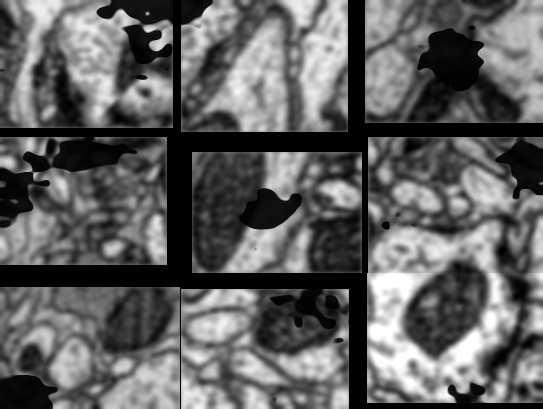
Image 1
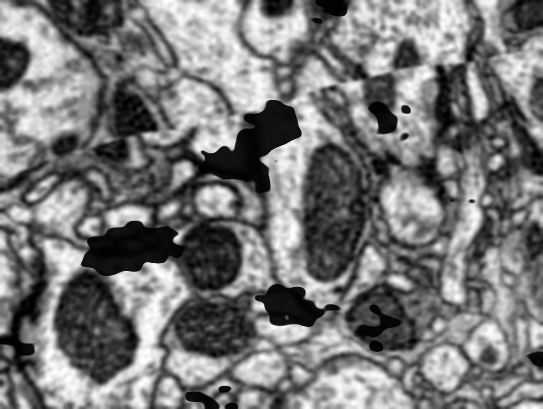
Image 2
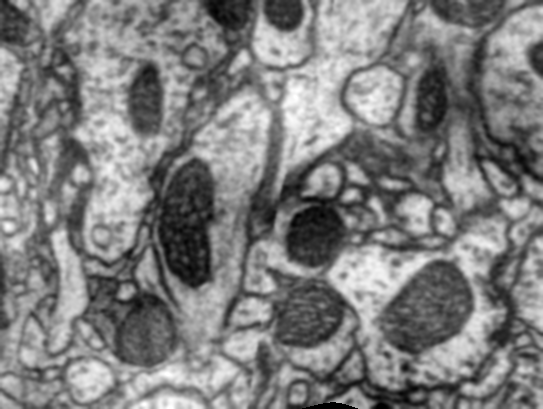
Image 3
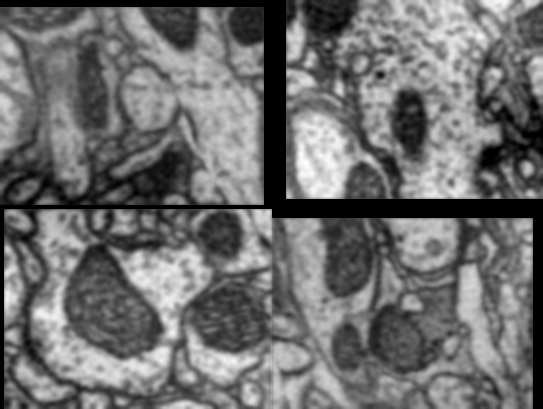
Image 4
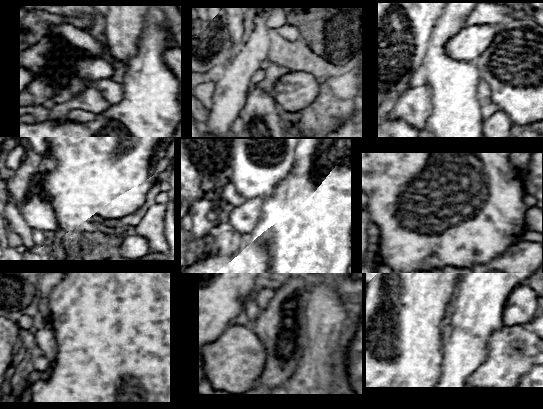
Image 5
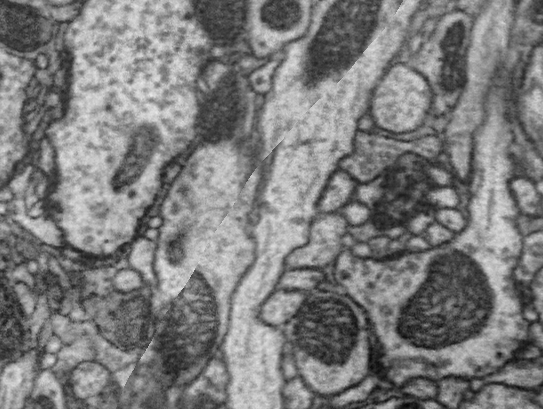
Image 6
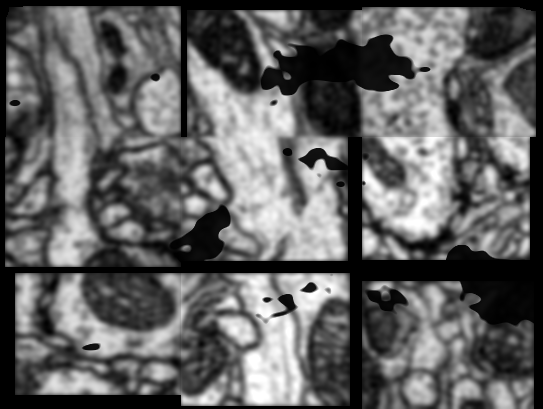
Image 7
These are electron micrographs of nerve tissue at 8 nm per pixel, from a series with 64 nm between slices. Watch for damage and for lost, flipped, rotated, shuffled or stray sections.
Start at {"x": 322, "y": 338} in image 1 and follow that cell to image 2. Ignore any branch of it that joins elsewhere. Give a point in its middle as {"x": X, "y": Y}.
{"x": 207, "y": 338}

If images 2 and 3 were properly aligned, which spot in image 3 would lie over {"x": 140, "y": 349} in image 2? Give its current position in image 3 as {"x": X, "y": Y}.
{"x": 375, "y": 328}

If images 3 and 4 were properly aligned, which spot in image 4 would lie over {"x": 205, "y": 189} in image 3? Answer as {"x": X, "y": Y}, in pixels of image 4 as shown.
{"x": 348, "y": 186}

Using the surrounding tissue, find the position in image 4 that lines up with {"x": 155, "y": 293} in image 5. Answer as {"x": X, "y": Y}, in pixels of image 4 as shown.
{"x": 384, "y": 29}

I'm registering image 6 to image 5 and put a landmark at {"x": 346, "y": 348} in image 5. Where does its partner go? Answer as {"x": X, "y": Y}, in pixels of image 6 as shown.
{"x": 507, "y": 87}

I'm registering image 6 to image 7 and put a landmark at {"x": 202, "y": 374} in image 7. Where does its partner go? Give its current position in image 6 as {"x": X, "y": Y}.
{"x": 324, "y": 351}

